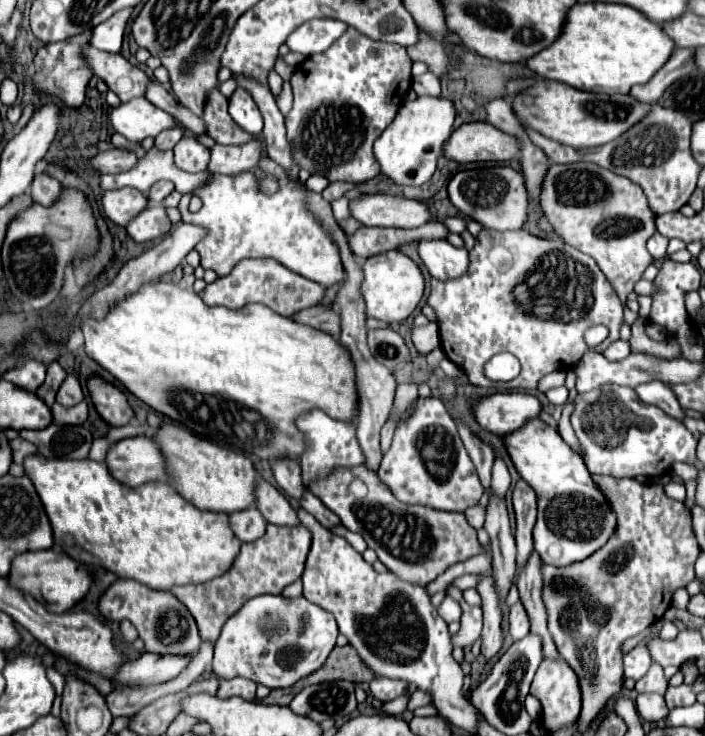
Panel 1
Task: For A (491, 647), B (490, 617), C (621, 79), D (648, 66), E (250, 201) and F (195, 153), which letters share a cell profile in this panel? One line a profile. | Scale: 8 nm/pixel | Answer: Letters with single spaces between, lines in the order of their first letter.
A B
C D
E
F

